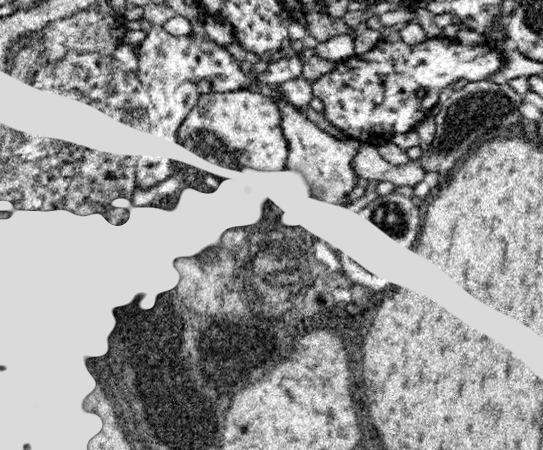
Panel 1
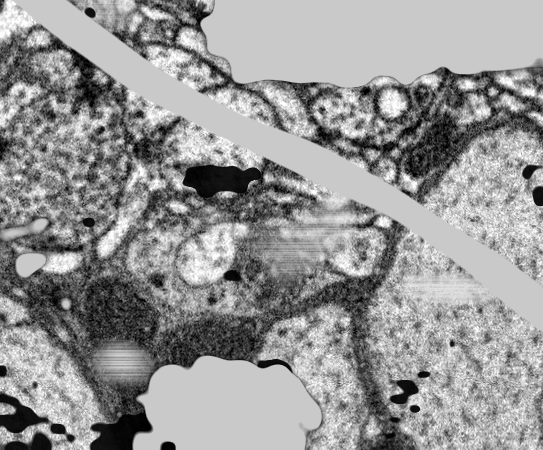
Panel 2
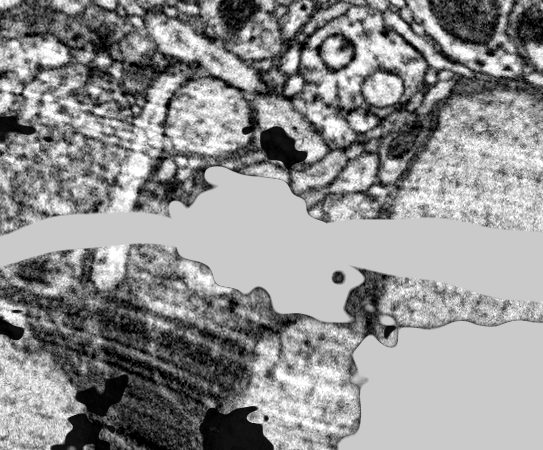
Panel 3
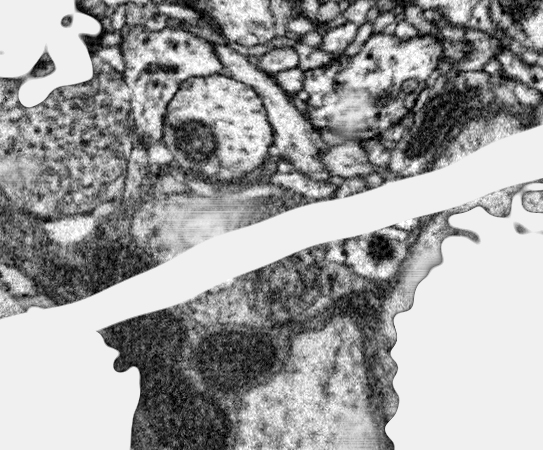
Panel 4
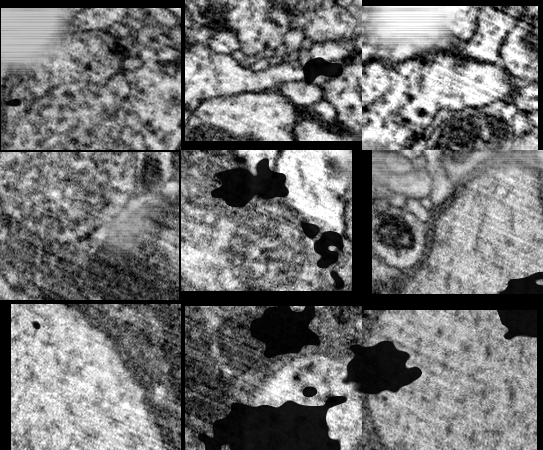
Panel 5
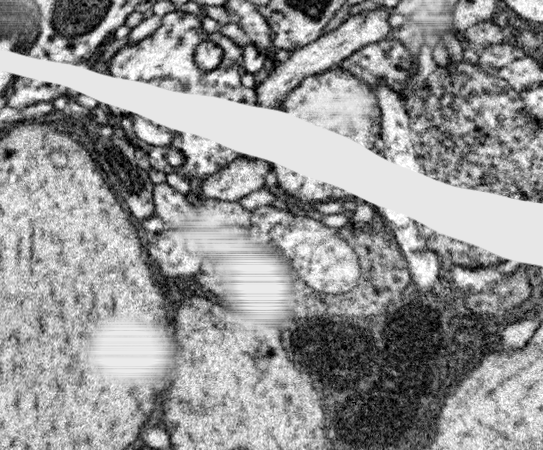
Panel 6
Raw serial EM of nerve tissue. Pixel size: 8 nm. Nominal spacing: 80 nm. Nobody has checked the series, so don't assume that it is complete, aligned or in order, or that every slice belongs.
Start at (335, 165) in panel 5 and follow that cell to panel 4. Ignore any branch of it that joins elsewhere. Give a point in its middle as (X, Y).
(299, 141)

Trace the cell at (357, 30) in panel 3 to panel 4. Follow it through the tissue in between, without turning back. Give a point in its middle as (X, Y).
(357, 95)

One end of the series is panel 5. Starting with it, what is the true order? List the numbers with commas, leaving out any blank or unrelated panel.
5, 1, 4, 2, 6, 3

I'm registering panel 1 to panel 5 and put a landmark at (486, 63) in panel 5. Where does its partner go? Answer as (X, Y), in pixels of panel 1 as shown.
(499, 40)

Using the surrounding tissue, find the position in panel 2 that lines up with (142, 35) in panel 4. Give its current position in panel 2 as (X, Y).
(158, 48)

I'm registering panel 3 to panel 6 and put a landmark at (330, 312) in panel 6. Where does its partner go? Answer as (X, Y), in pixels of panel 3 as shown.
(210, 318)

